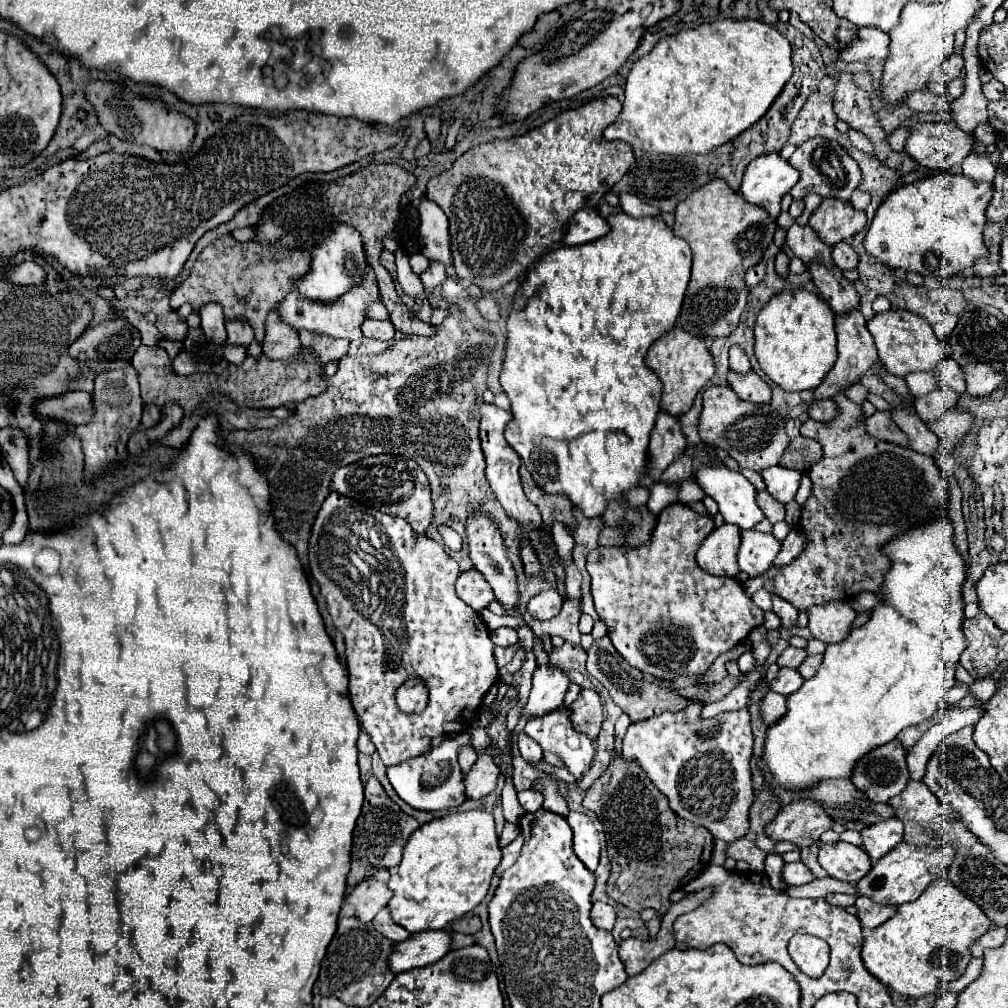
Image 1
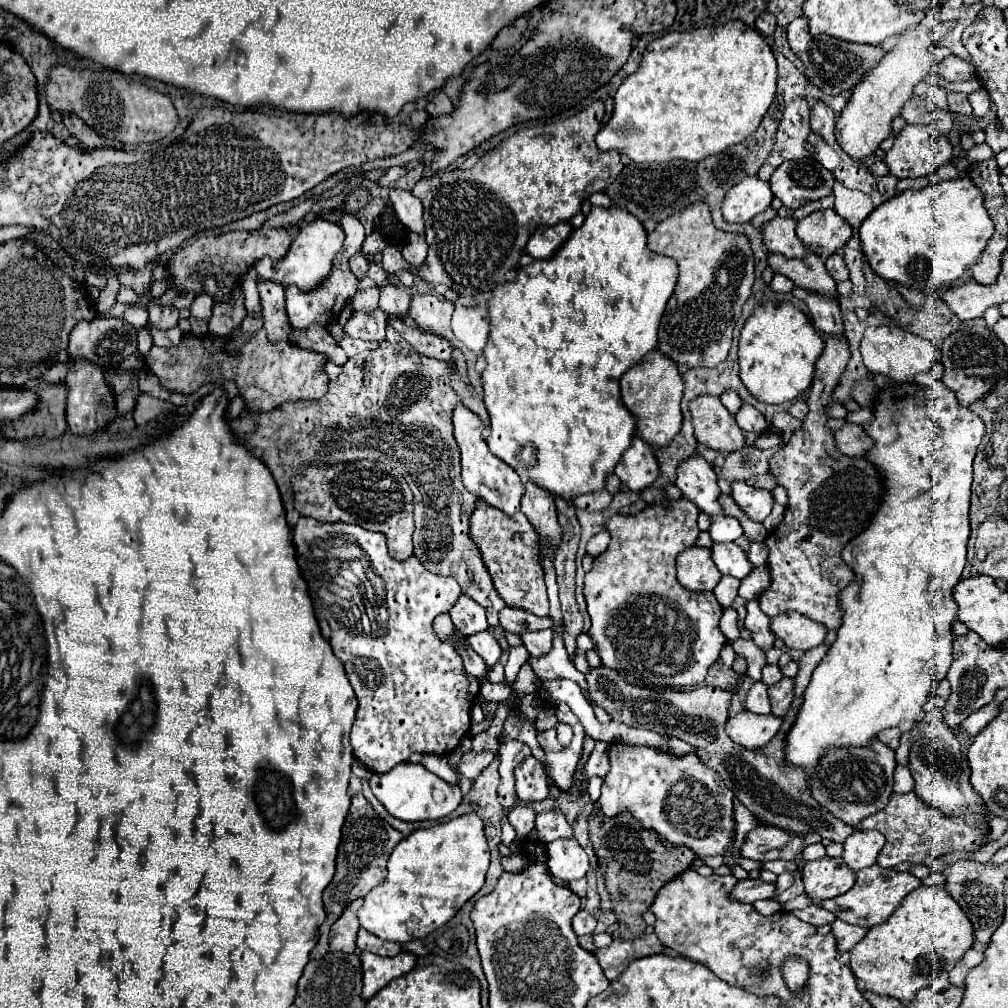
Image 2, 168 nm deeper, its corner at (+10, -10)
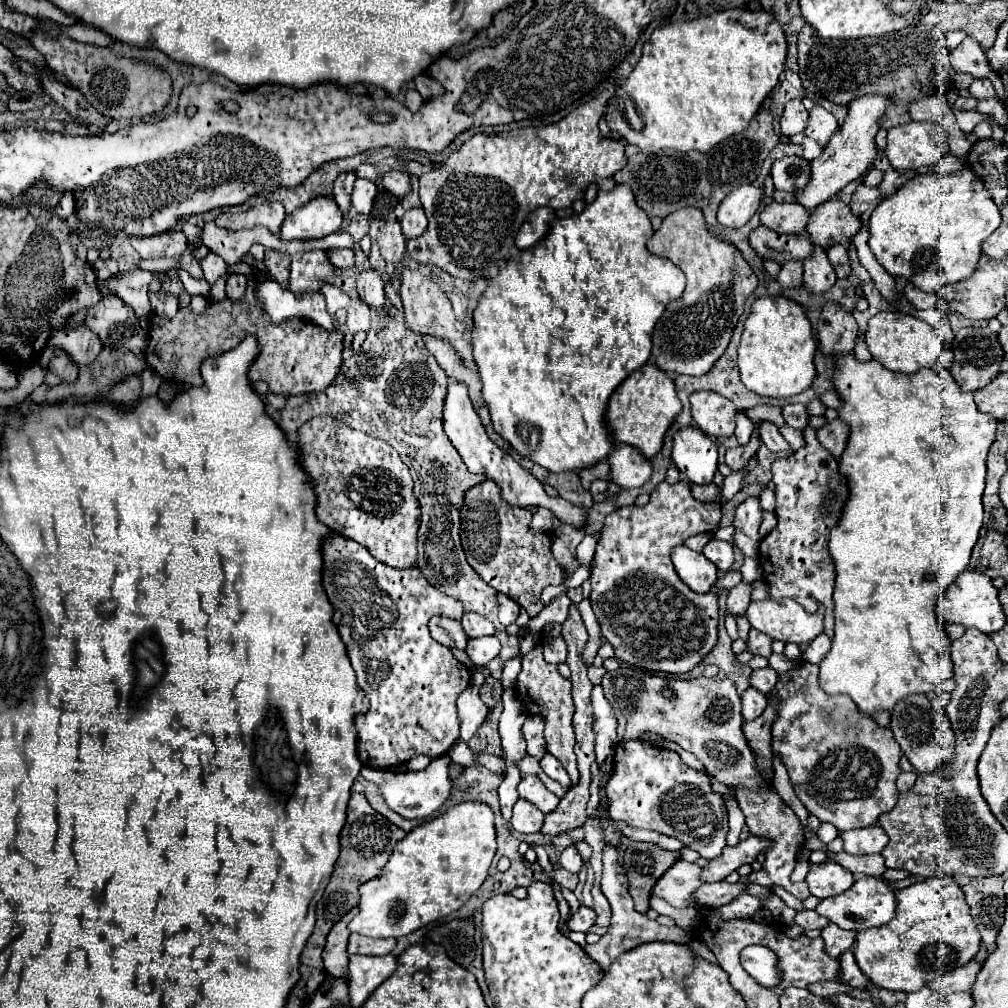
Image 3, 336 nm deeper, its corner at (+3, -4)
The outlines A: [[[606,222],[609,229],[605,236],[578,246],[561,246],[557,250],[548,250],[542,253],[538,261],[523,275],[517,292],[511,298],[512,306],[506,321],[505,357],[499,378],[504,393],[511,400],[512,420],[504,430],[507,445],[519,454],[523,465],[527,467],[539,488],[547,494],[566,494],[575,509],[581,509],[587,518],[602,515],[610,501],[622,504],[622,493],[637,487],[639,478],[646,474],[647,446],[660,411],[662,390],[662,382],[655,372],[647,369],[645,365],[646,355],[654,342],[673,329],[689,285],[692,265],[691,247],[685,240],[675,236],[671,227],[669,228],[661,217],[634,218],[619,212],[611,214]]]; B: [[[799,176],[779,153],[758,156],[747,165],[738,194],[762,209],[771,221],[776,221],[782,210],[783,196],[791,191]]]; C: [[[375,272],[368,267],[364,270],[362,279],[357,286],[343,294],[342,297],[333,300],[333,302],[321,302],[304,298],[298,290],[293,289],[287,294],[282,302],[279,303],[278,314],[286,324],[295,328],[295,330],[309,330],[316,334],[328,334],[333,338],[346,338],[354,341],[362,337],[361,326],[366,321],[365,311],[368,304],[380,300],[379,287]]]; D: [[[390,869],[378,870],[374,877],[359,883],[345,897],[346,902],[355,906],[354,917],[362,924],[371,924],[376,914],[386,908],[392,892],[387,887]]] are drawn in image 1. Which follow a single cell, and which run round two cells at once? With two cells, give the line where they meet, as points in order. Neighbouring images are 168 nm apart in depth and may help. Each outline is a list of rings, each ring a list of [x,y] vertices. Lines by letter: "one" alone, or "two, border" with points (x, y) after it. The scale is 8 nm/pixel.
A: one
B: one
C: one
D: one

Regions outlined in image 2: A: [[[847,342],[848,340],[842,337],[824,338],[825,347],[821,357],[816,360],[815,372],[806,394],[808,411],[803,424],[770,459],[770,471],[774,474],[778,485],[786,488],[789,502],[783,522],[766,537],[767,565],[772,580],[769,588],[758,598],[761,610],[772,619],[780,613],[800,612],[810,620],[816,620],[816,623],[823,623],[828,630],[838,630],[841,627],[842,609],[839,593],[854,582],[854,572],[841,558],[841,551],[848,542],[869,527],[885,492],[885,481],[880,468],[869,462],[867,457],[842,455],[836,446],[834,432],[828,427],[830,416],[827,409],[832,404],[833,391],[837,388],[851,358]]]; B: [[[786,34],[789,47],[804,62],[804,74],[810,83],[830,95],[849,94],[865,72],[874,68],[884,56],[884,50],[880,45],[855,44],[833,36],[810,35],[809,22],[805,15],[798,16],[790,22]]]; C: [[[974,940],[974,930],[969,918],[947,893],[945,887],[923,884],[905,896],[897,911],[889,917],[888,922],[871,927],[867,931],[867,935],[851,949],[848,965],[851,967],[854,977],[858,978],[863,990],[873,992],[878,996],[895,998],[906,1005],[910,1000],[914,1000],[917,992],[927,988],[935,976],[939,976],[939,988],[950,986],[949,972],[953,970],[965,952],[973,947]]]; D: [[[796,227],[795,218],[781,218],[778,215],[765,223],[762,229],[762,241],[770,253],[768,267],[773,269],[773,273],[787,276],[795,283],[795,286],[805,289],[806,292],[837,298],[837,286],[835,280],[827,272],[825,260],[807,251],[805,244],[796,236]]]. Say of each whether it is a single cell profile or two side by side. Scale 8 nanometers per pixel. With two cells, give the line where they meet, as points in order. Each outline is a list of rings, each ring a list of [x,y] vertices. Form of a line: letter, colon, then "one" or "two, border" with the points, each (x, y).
A: one
B: one
C: one
D: two, border (808, 251), (801, 257), (787, 257), (781, 253), (770, 253)

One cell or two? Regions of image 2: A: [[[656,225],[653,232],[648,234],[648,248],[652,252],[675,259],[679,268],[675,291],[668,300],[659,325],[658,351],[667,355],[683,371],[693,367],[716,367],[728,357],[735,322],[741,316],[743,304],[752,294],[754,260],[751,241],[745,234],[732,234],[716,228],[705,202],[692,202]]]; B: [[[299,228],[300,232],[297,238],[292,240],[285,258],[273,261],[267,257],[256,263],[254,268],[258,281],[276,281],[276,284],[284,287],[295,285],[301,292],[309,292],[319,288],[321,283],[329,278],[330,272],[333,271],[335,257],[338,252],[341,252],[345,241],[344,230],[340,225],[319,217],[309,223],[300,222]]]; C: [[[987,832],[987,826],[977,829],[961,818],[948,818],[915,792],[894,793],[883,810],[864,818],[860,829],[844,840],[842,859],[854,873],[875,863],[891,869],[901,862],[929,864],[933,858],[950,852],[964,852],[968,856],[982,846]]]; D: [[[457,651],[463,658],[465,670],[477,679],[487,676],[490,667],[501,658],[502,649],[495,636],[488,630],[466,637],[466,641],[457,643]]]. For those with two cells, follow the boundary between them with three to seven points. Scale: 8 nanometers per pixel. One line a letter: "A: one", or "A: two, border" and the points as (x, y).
A: one
B: one
C: two, border (860, 829), (873, 829), (885, 838), (884, 844), (876, 856), (876, 862)
D: two, border (466, 640), (477, 654), (489, 667)

